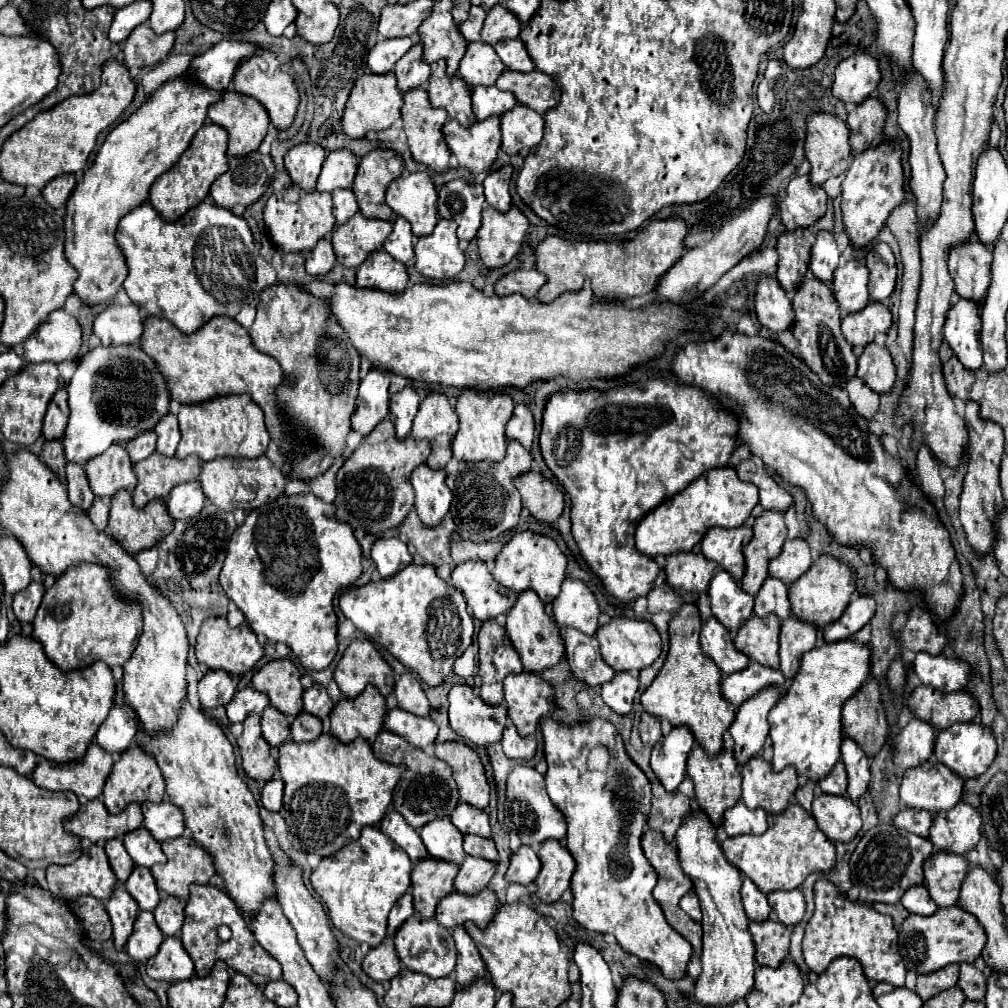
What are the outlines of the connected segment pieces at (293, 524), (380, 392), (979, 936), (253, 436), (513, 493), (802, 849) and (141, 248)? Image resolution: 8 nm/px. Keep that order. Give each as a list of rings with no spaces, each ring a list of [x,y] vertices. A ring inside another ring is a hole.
[[[300,494],[300,496],[278,496],[270,504],[264,504],[260,508],[248,512],[244,524],[240,528],[236,528],[236,532],[232,534],[232,540],[230,540],[230,546],[228,546],[228,554],[226,554],[222,572],[220,572],[220,584],[222,584],[224,592],[226,592],[226,596],[244,612],[246,620],[250,622],[250,628],[256,634],[264,634],[272,642],[282,642],[282,644],[290,646],[292,652],[298,656],[298,660],[302,662],[304,668],[308,668],[308,670],[324,670],[334,660],[334,656],[338,652],[338,642],[336,642],[338,626],[336,626],[336,614],[334,614],[332,598],[340,590],[344,590],[350,584],[354,584],[360,578],[360,574],[362,574],[362,548],[360,548],[358,540],[354,538],[354,532],[352,532],[350,524],[338,522],[334,518],[334,504],[326,504],[324,500],[320,500],[314,494]]]
[[[294,284],[268,286],[260,294],[250,336],[260,352],[272,356],[282,366],[286,376],[294,376],[294,380],[286,380],[276,388],[276,400],[294,428],[294,444],[312,448],[288,456],[290,480],[314,480],[324,474],[334,458],[342,454],[352,428],[366,436],[388,416],[390,378],[378,368],[372,368],[360,382],[360,356],[344,336],[326,300],[302,292]]]
[[[918,884],[908,888],[908,892],[904,892],[902,906],[910,912],[910,916],[902,924],[898,944],[908,970],[916,974],[928,974],[948,964],[960,964],[960,962],[972,964],[982,954],[982,948],[986,944],[986,932],[976,920],[976,916],[972,916],[970,912],[964,912],[958,904],[948,908],[938,908],[932,896],[928,894],[928,890],[924,888],[924,884]]]
[[[248,394],[216,396],[200,404],[184,404],[180,406],[178,422],[182,432],[182,440],[176,450],[178,458],[186,458],[190,454],[200,456],[204,462],[218,456],[256,458],[266,452],[270,442],[270,432],[264,424],[264,412],[252,402]]]
[[[508,440],[506,458],[502,462],[460,462],[458,472],[446,476],[446,486],[456,498],[452,500],[450,512],[454,516],[458,534],[472,542],[486,542],[496,540],[504,532],[516,528],[522,510],[522,498],[520,492],[512,486],[512,478],[528,472],[530,464],[532,456],[518,440]]]
[[[790,804],[782,814],[768,816],[768,830],[760,836],[734,836],[722,842],[726,858],[738,866],[764,894],[774,890],[794,890],[812,872],[832,872],[836,868],[836,848],[818,828],[814,816],[800,804]]]
[[[150,202],[128,212],[116,232],[116,242],[126,258],[128,278],[124,280],[124,290],[132,302],[146,308],[150,316],[170,320],[180,332],[192,334],[204,326],[212,316],[230,316],[234,318],[240,308],[248,302],[248,292],[254,284],[254,242],[252,232],[244,218],[224,210],[220,206],[198,204],[188,210],[176,222],[164,222]]]

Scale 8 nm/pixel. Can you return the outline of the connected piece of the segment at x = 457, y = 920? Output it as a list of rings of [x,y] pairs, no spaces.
[[[484,890],[476,896],[460,896],[458,892],[448,894],[436,908],[436,922],[446,928],[464,924],[466,920],[476,922],[476,926],[486,928],[500,908],[496,892]]]

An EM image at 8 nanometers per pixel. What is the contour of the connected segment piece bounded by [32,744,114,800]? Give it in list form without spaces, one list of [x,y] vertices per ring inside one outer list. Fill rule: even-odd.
[[[90,744],[84,758],[74,764],[54,764],[50,760],[38,762],[36,770],[32,772],[32,780],[46,790],[70,790],[92,800],[102,794],[112,764],[112,754],[104,752],[98,744]]]

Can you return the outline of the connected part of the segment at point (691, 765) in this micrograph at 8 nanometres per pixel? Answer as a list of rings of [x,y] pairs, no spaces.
[[[696,744],[688,756],[688,776],[692,776],[694,780],[694,790],[696,790],[696,802],[698,806],[708,814],[708,818],[714,822],[714,824],[720,824],[722,820],[722,814],[732,808],[740,796],[742,796],[742,774],[738,770],[738,762],[736,762],[736,756],[734,756],[734,750],[722,750],[720,754],[716,756],[710,756],[702,750],[700,744]]]

